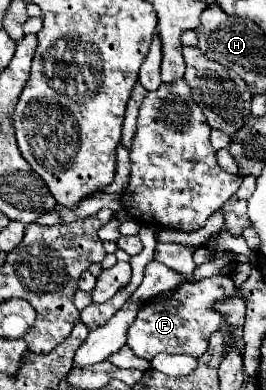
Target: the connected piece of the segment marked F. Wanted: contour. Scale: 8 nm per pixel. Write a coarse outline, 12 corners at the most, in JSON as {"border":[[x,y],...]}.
{"border":[[231,277],[185,283],[143,303],[127,333],[141,359],[201,357]]}

